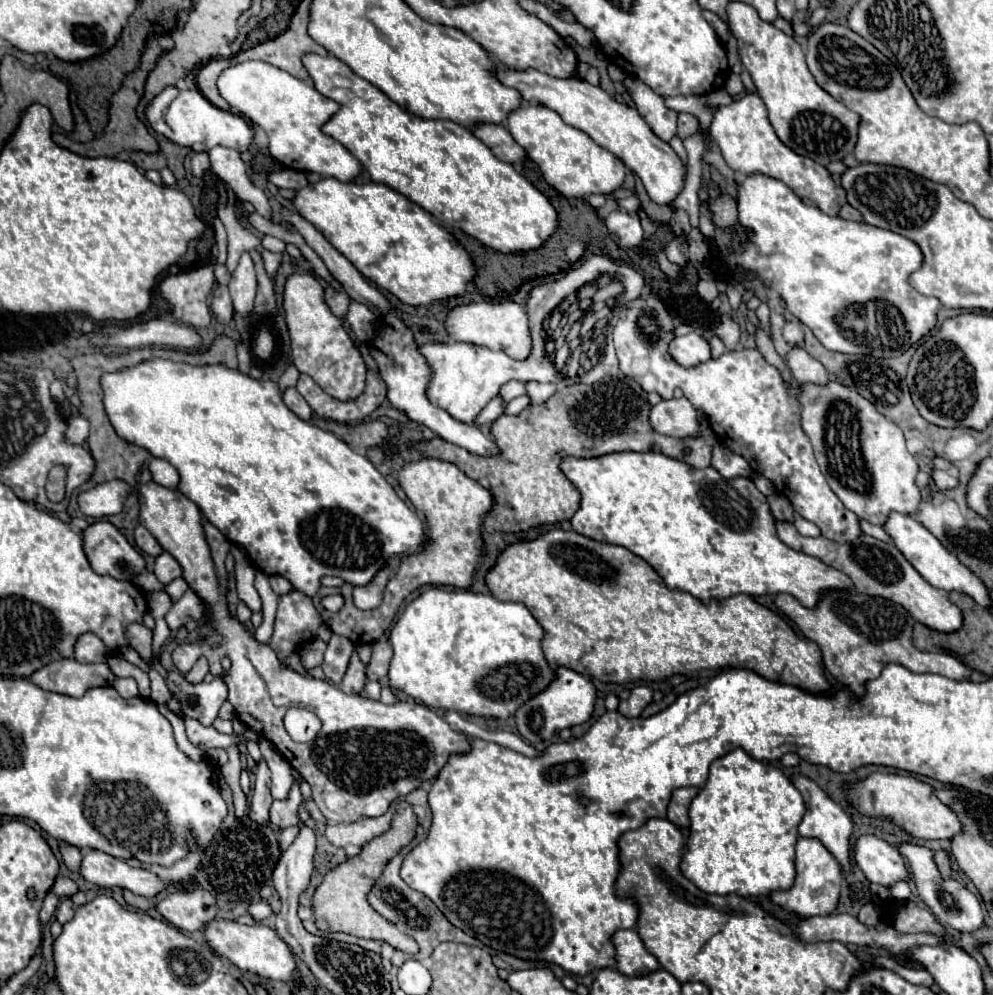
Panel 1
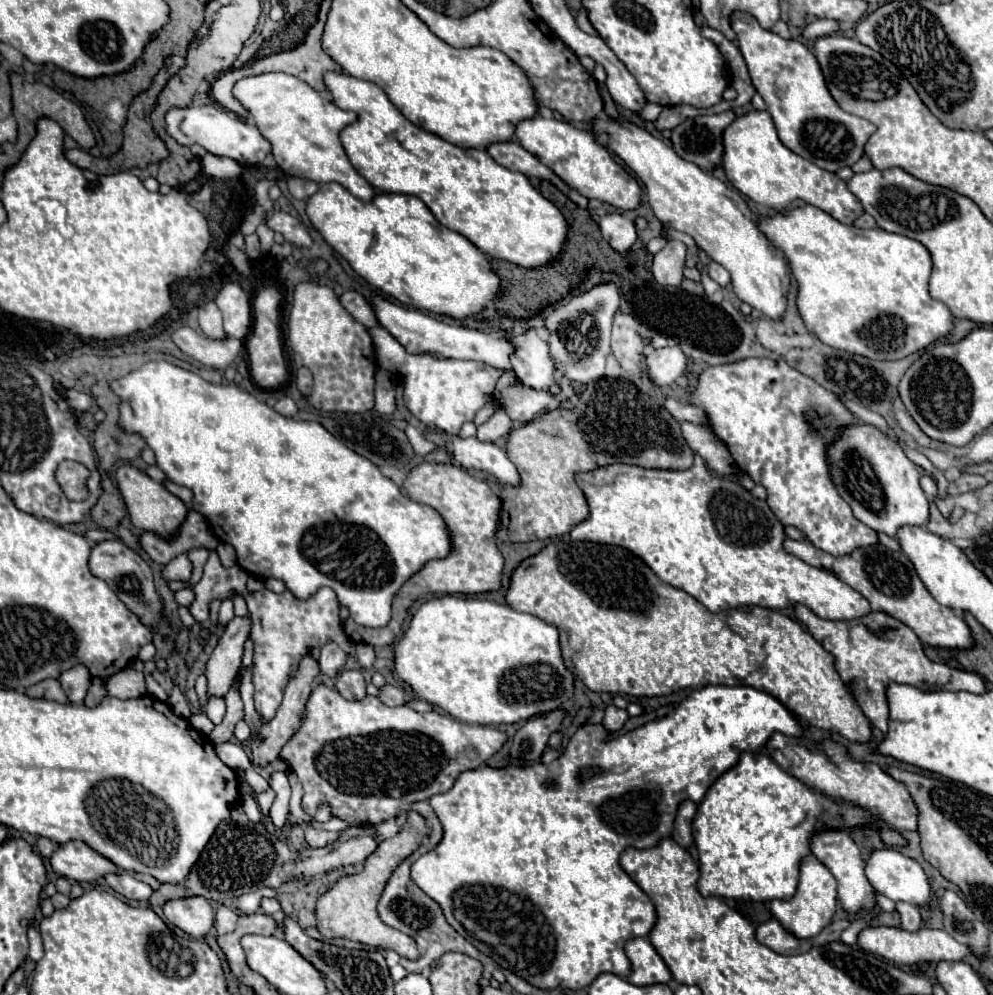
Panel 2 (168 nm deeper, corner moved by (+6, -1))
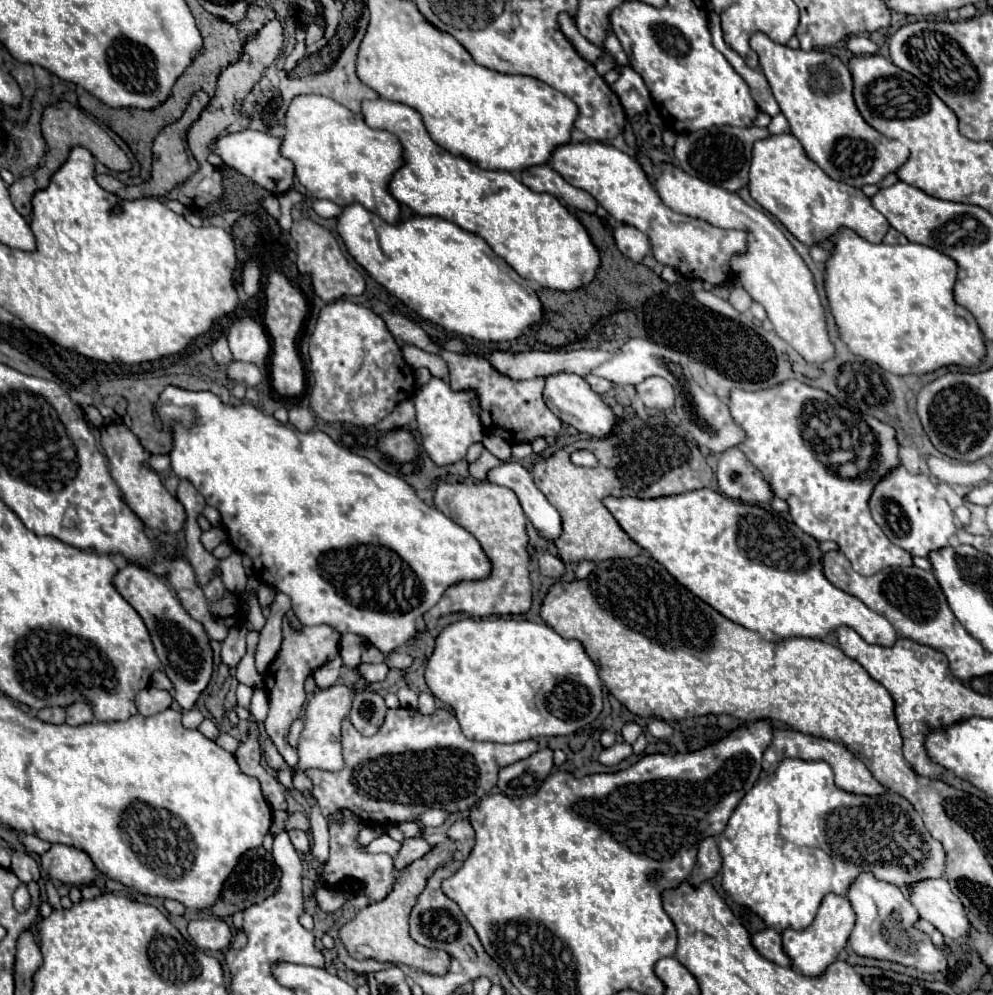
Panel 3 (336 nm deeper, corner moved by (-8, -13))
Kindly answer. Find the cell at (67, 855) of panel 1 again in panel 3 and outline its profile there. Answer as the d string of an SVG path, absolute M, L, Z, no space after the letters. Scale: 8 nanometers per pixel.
M15 833L15 835L17 835L19 843L25 847L27 853L37 853L37 855L41 855L43 851L47 851L47 847L51 847L47 841L39 839L39 837L35 837L35 835L27 835L27 833Z

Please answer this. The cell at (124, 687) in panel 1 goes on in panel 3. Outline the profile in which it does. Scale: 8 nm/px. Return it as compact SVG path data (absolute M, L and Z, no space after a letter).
M155 687L139 691L139 695L135 697L135 703L137 703L137 709L139 709L141 715L161 713L161 711L169 709L171 701L173 699L171 699L171 695L167 691L161 691L161 689L155 689Z

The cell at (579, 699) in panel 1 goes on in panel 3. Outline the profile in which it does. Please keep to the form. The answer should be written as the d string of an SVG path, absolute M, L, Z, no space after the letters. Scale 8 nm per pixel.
M543 748L531 757L501 769L497 789L511 799L537 793L537 789L554 767L553 755L552 749Z

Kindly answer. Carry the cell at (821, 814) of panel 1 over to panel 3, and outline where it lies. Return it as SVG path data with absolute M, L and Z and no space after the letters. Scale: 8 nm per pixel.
M859 875L859 879L855 879L855 883L849 887L847 899L857 915L857 925L849 939L857 955L899 963L905 967L913 967L921 973L939 973L949 969L949 959L945 951L937 949L927 933L915 929L919 913L903 895L903 891L899 891L899 887L883 883L873 875Z

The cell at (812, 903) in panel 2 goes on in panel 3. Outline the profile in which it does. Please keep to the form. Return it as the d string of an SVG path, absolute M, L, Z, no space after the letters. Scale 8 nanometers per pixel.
M829 893L823 899L823 903L817 911L817 917L809 929L805 929L805 931L793 931L793 929L783 931L783 935L781 935L783 951L791 959L793 969L797 969L799 973L803 973L807 977L819 977L827 971L827 967L843 951L853 927L855 927L855 913L851 909L849 899L843 895L831 895Z

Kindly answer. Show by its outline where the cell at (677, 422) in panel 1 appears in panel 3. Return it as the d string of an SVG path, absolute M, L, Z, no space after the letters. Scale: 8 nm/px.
M737 447L721 455L715 475L719 489L729 499L749 505L765 505L775 497L769 481L765 481L761 471Z

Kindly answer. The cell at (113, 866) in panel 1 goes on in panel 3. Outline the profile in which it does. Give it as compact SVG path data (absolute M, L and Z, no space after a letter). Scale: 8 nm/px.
M53 843L51 849L41 855L41 867L49 877L65 885L83 887L95 879L95 865L89 855L61 843Z

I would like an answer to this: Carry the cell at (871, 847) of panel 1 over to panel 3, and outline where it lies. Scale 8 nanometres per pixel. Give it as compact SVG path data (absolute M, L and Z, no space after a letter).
M925 879L919 881L911 891L909 899L919 911L921 919L931 921L945 937L965 939L973 929L961 899L951 891L947 879Z

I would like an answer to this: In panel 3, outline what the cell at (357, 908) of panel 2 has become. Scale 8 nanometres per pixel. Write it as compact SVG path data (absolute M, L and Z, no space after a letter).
M447 843L435 845L423 859L417 859L411 863L411 867L403 869L401 877L395 881L395 887L387 899L379 903L371 903L369 907L361 909L355 919L347 925L341 927L339 937L349 951L349 955L357 961L363 959L375 959L379 963L393 963L393 965L407 965L411 969L421 969L431 975L445 975L449 971L449 961L451 957L445 951L439 949L429 949L415 943L409 937L409 913L417 903L417 897L423 893L427 879L437 867L443 867L447 863Z

